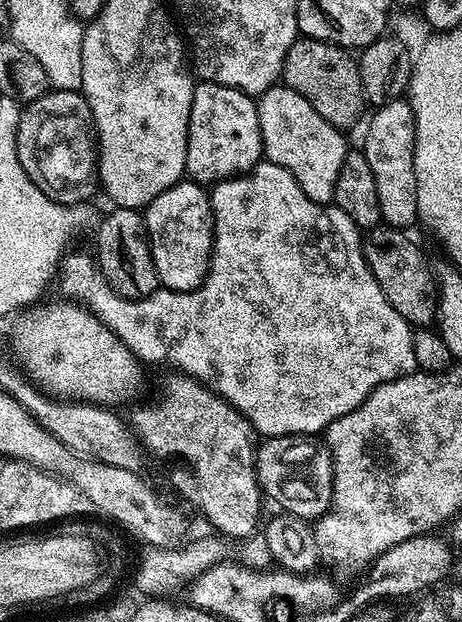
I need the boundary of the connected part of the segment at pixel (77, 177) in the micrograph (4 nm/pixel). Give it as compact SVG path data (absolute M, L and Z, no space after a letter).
M48 90L20 111L17 158L32 182L59 204L83 204L97 192L95 119L82 91Z

